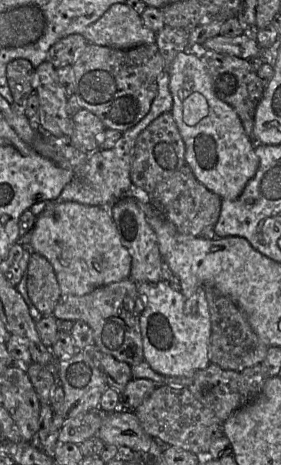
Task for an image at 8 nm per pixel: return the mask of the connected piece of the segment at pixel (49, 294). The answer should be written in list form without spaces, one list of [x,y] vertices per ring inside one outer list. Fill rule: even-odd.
[[[33,252],[26,272],[26,289],[31,304],[45,316],[52,313],[62,294],[56,274],[49,261]]]

